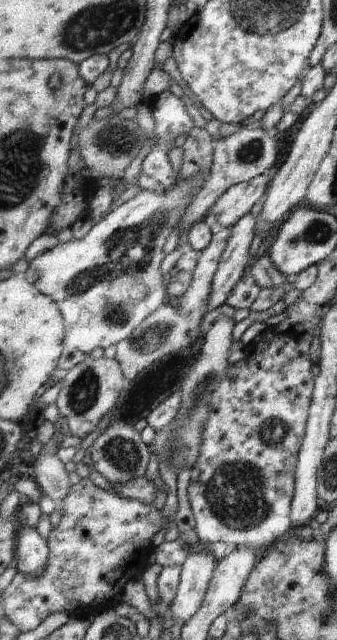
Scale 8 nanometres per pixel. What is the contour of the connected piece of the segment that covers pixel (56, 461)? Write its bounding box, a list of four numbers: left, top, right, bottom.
[35,455,73,503]

